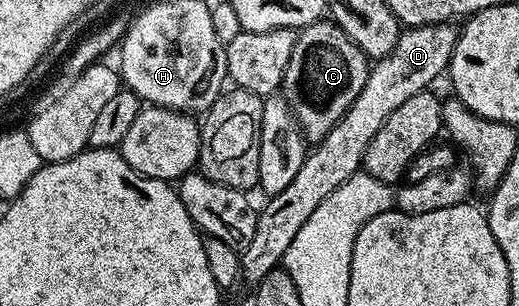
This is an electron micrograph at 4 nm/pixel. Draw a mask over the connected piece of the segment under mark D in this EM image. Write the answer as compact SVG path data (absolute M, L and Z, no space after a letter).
M451 22L439 23L436 26L405 28L390 54L377 60L371 66L366 85L355 98L354 105L334 125L334 129L330 129L328 136L305 154L302 169L298 169L294 181L290 181L290 185L286 185L282 193L271 196L264 208L262 206L259 208L254 225L254 238L251 239L250 245L246 245L246 249L240 252L240 277L245 284L249 283L249 288L257 287L266 277L266 273L277 270L278 265L283 264L286 249L290 249L290 241L294 241L298 229L306 225L310 213L314 213L314 209L318 209L318 205L322 205L322 201L326 201L326 197L330 197L330 193L334 193L334 189L338 189L342 181L346 181L361 170L366 149L370 141L374 141L374 133L378 133L386 117L390 117L394 110L398 109L403 102L408 101L410 97L427 90L432 85L430 83L447 72L458 37L459 30Z

